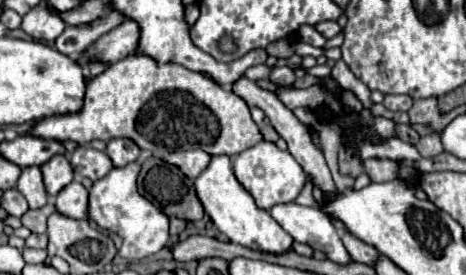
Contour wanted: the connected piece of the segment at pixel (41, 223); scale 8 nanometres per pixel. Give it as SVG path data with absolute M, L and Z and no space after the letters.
M46 203L44 207L34 209L34 211L26 211L22 215L22 225L28 227L32 233L44 233L46 231L48 215L52 215L54 211L56 211L56 207L52 203Z

